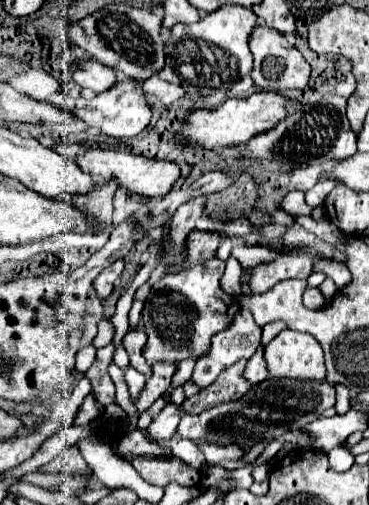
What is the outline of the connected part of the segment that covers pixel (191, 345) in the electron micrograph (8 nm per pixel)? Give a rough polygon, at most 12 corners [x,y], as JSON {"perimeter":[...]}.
{"perimeter":[[225,263],[165,275],[141,313],[143,357],[179,363],[209,351],[239,299]]}

